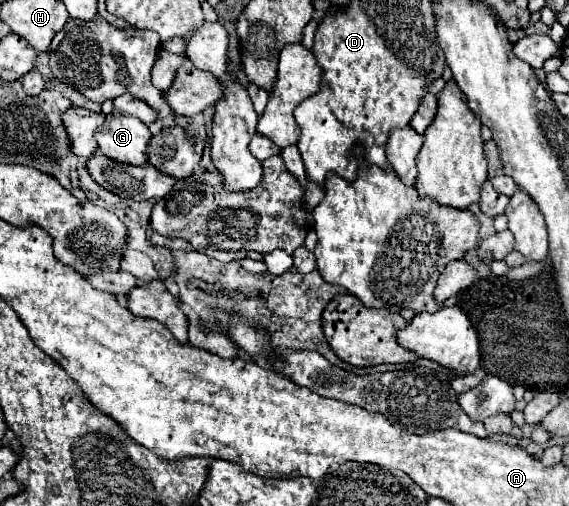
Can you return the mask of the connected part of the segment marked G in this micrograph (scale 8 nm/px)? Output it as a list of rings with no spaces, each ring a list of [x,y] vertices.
[[[111,111],[101,127],[95,129],[95,139],[105,157],[119,163],[145,165],[145,149],[151,139],[151,131],[143,121],[133,115]]]

